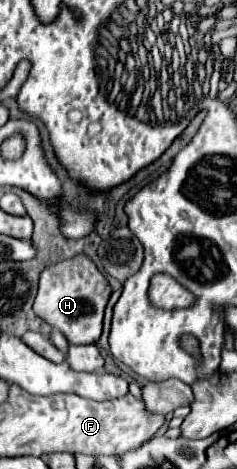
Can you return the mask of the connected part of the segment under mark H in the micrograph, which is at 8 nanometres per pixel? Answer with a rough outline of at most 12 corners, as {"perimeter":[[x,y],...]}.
{"perimeter":[[86,254],[40,274],[34,312],[96,344],[112,288]]}

